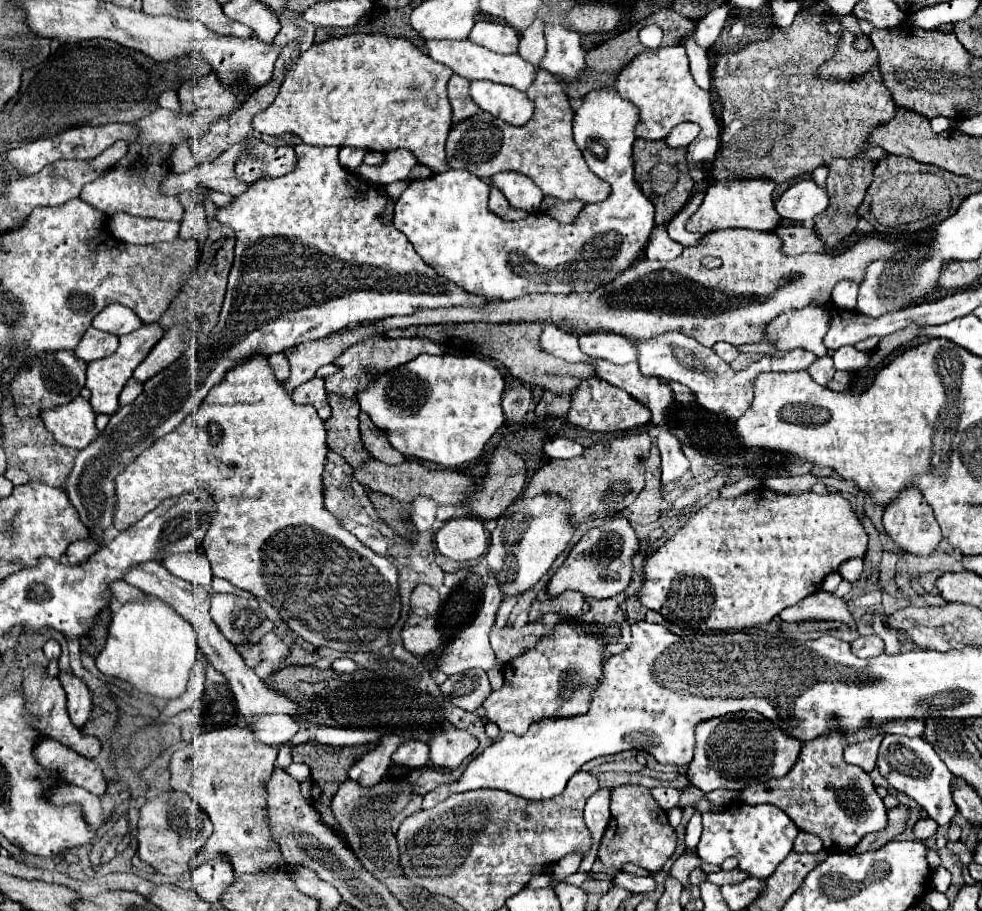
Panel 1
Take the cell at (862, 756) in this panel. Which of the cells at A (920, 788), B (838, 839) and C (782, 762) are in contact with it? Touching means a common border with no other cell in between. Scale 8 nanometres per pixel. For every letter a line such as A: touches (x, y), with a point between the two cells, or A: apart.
A: touches (878, 750)
B: touches (851, 763)
C: apart

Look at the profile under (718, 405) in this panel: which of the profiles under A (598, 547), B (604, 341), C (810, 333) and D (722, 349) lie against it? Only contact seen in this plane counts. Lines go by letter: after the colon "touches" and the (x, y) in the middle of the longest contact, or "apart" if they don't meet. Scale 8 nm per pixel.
A: apart
B: touches (636, 350)
C: touches (791, 349)
D: touches (719, 356)

